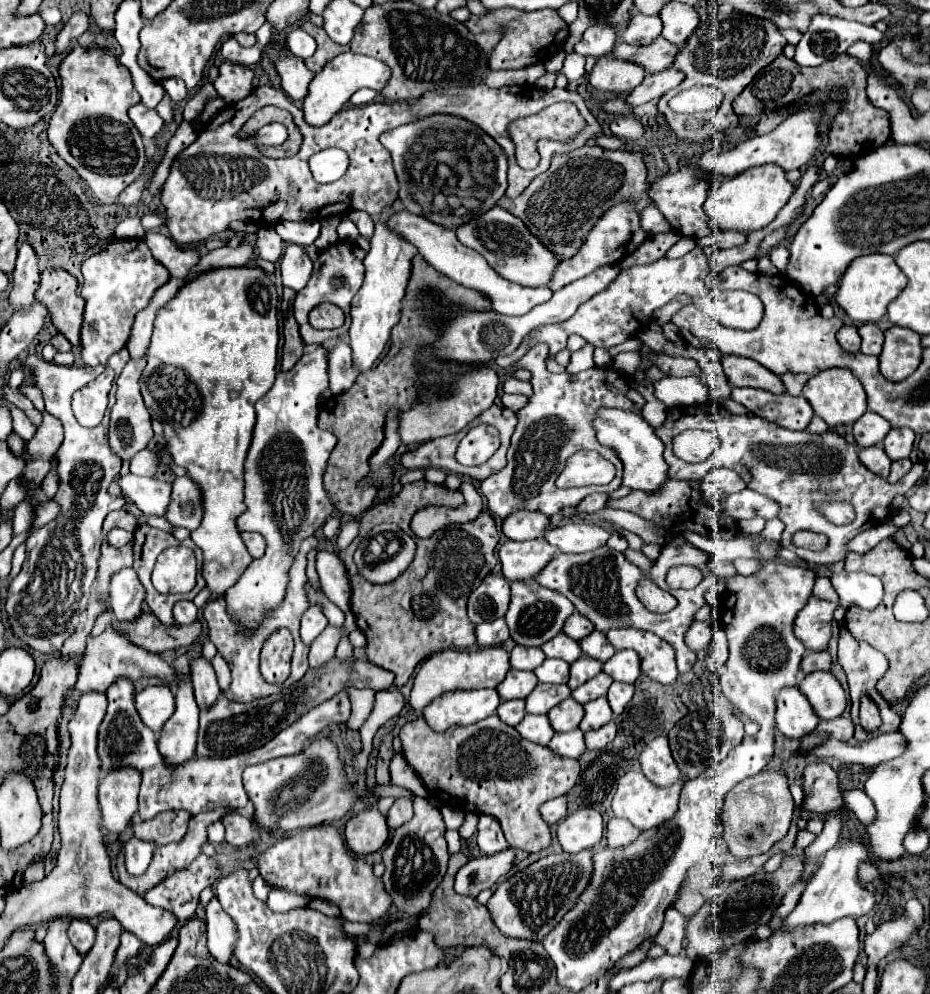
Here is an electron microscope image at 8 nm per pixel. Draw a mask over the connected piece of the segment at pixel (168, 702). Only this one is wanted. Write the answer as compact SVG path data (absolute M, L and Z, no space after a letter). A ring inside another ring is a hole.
M166 685L144 687L136 693L136 711L142 723L158 733L174 713L174 695Z

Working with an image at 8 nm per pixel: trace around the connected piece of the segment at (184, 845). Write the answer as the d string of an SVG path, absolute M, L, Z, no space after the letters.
M222 807L222 809L206 811L206 813L200 813L200 815L192 815L192 819L190 819L190 825L188 825L188 831L186 831L184 839L182 839L182 841L178 841L178 843L170 843L170 845L158 847L158 851L154 851L154 859L152 859L150 867L148 867L148 869L146 869L146 873L142 873L142 875L128 875L128 873L126 873L126 869L124 869L124 863L122 863L122 855L118 855L118 873L120 873L120 881L122 881L128 889L132 889L132 891L136 891L136 893L144 893L144 891L148 891L150 887L154 887L156 883L160 883L160 881L162 881L170 871L176 871L176 869L184 869L184 867L188 867L188 865L190 865L190 863L200 855L202 845L204 845L204 843L208 843L208 833L206 833L208 825L210 825L210 823L214 823L214 821L224 819L224 817L226 817L226 815L230 815L230 813L236 813L236 809Z

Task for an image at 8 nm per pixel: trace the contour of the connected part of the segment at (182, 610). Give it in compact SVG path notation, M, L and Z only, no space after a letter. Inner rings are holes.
M178 601L174 605L174 619L180 625L192 625L198 619L198 607L192 601Z

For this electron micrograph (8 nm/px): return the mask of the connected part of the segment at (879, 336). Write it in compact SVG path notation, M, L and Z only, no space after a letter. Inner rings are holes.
M864 323L858 327L860 337L862 337L862 353L866 355L880 355L882 343L884 343L884 333L878 329L874 323Z

